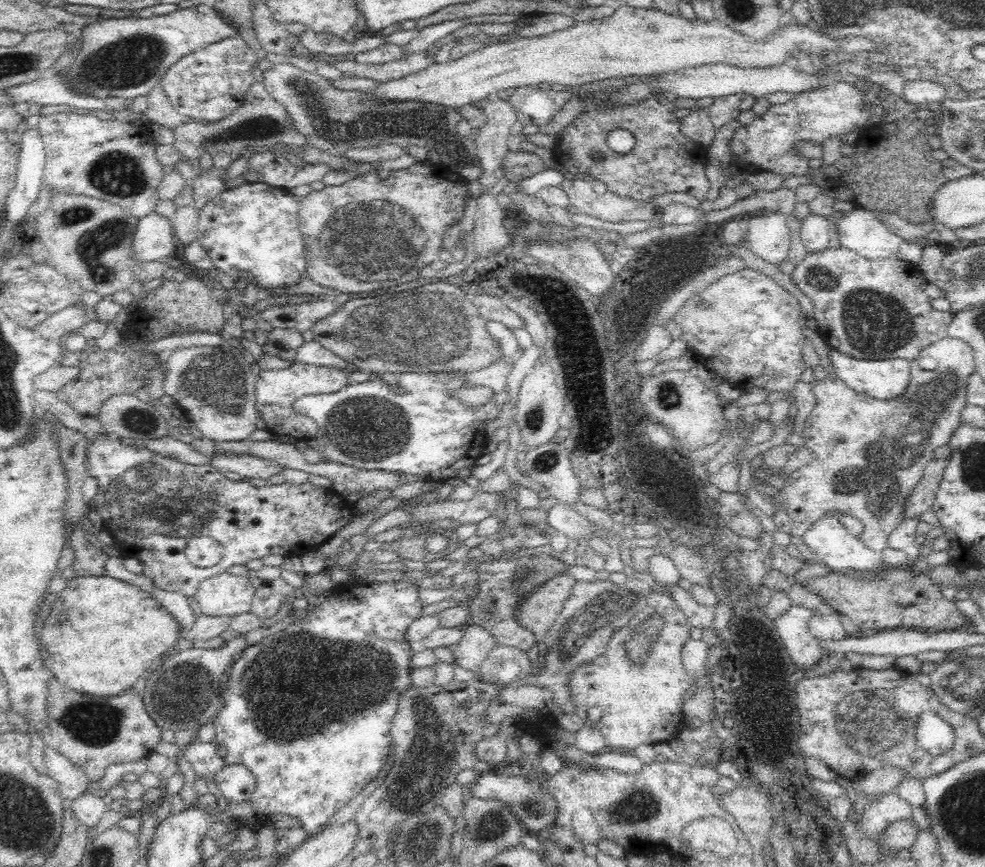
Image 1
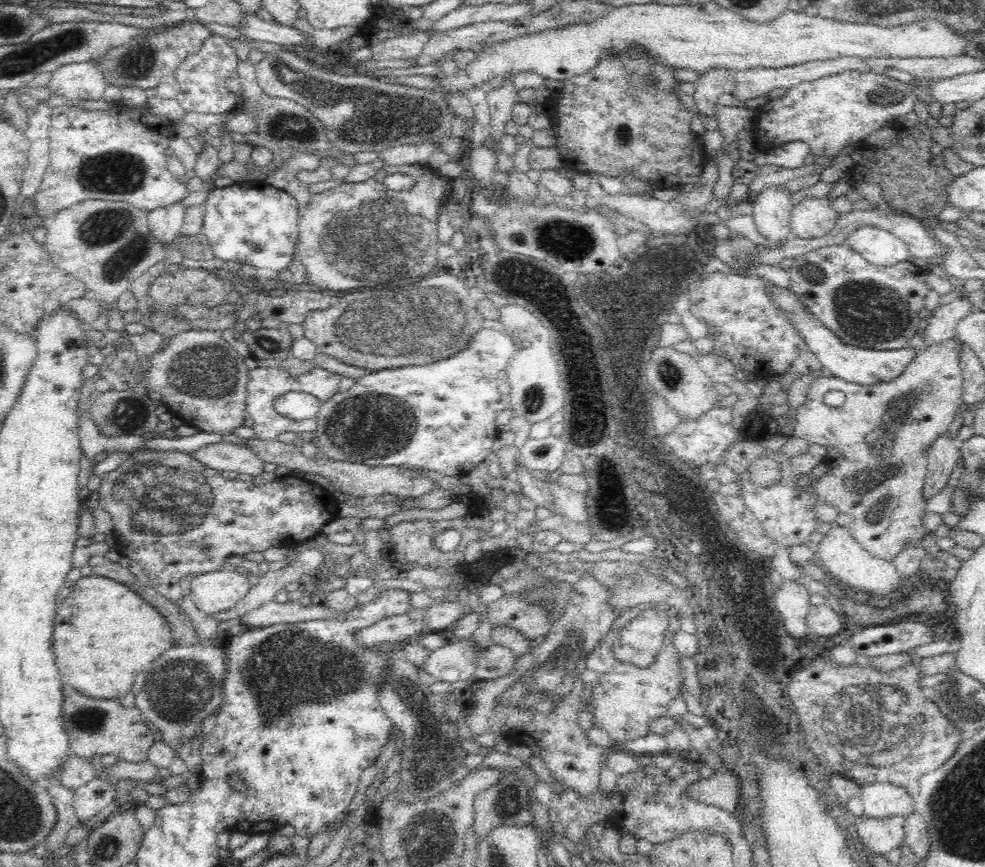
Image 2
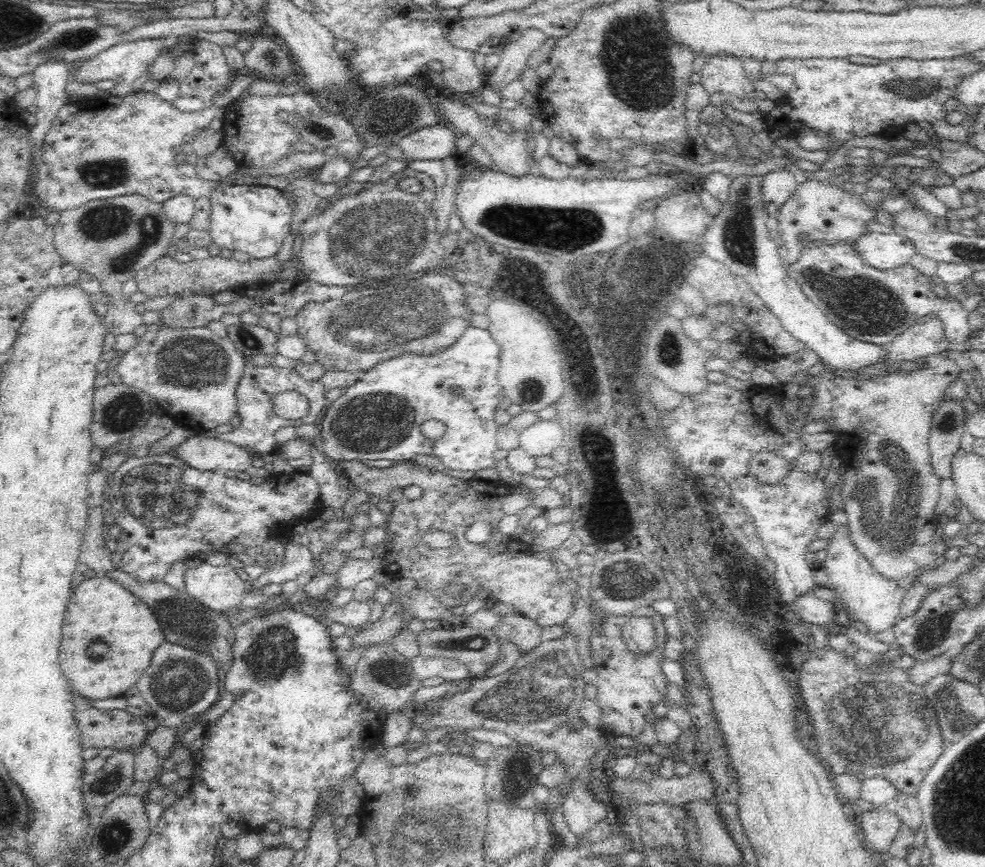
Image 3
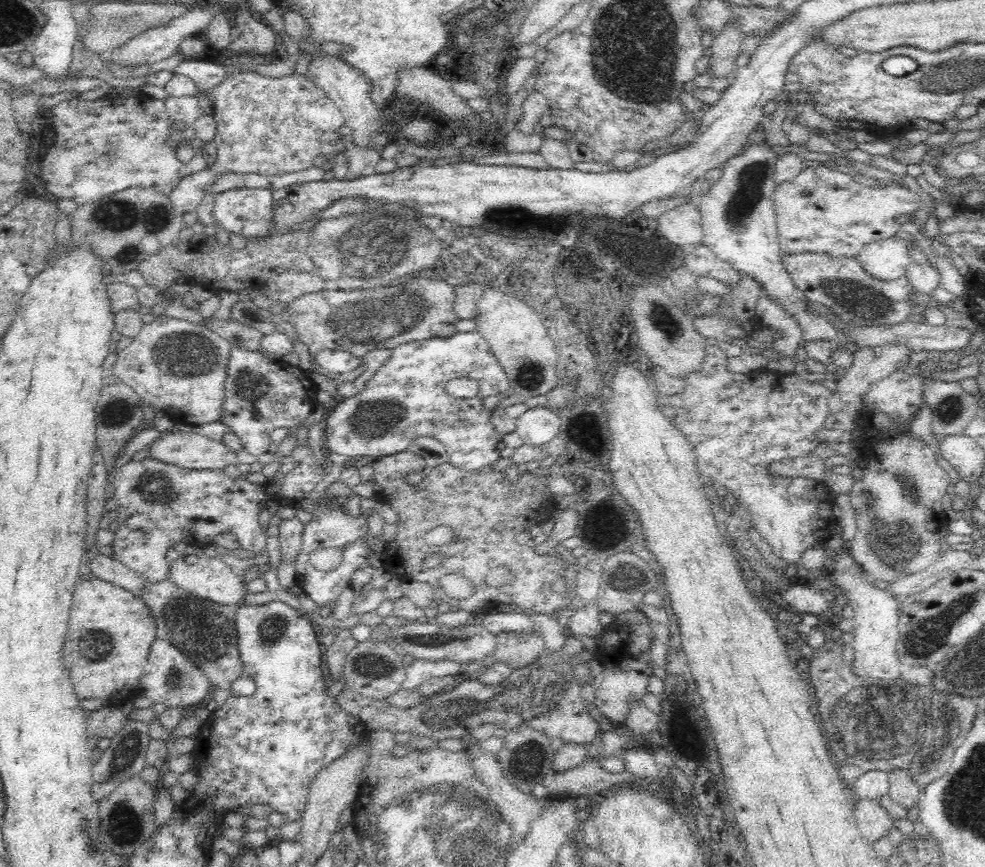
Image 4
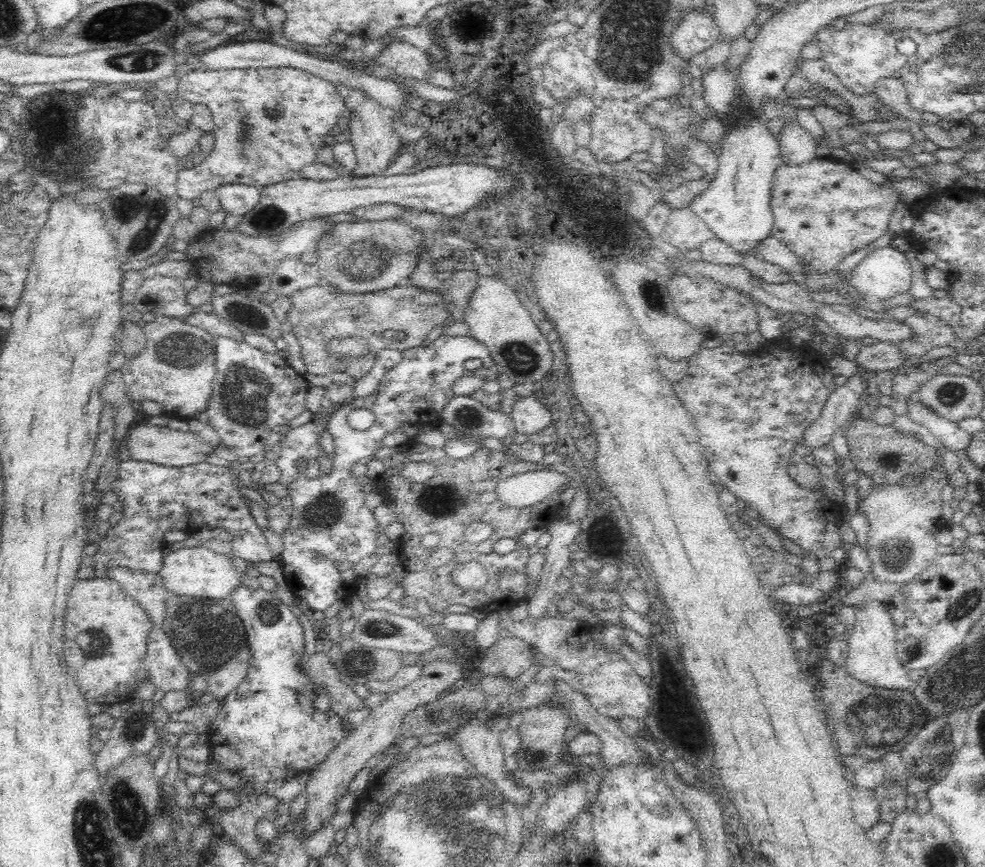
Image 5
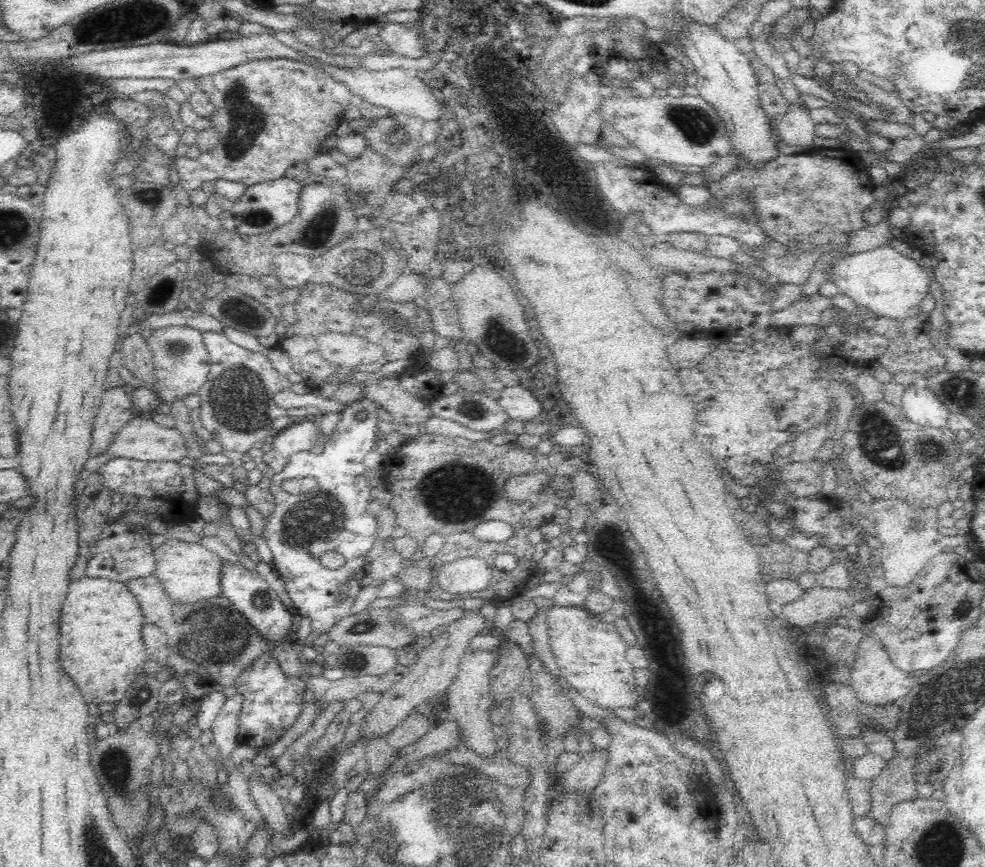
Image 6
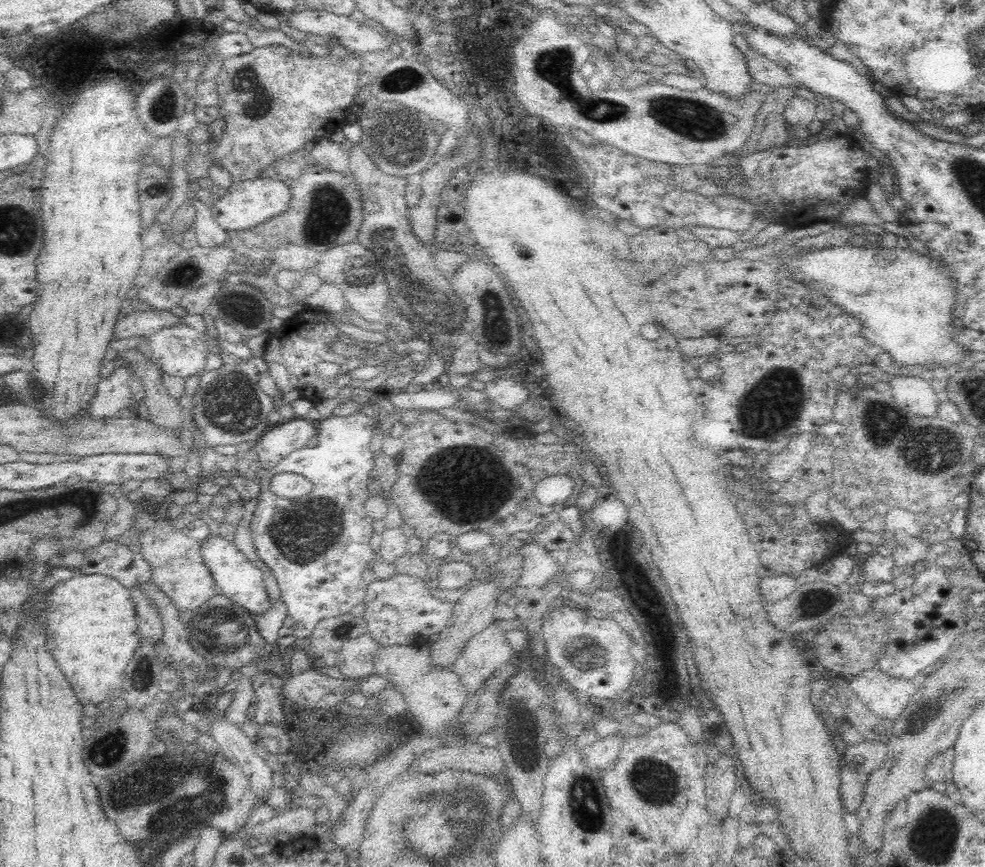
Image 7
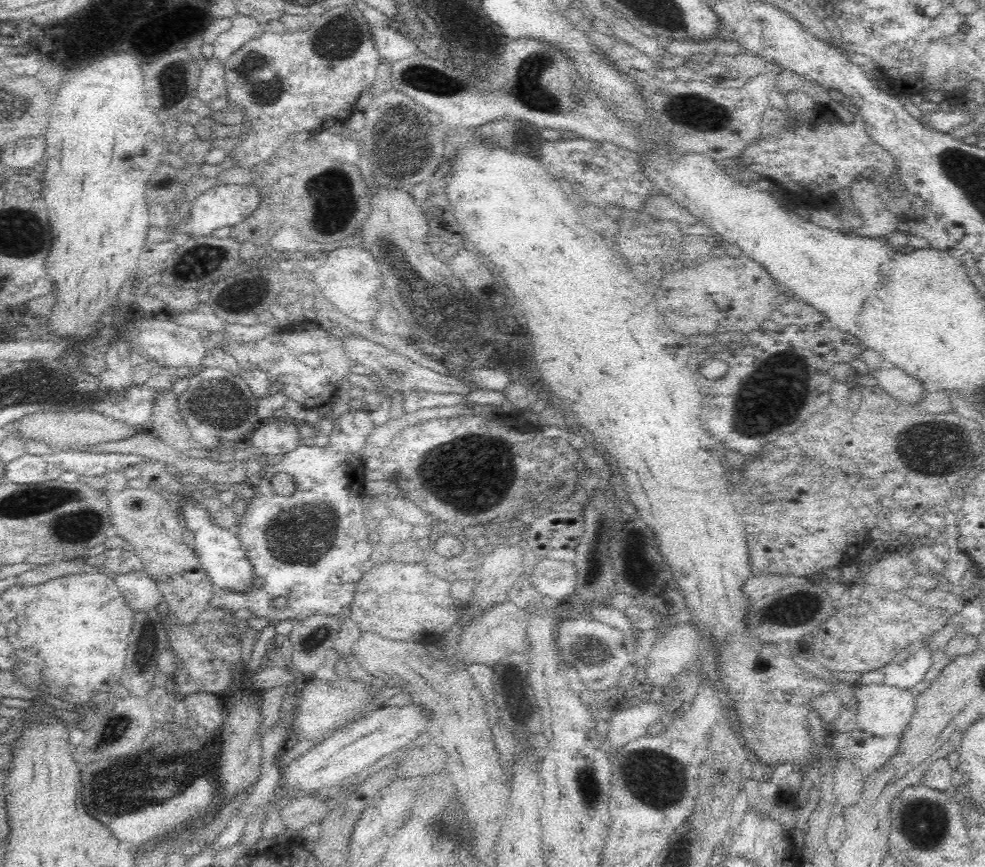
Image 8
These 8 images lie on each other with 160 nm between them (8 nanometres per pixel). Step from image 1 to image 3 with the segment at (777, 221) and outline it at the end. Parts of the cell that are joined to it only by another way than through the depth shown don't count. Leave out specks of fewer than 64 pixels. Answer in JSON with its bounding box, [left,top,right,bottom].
[761,167,797,221]

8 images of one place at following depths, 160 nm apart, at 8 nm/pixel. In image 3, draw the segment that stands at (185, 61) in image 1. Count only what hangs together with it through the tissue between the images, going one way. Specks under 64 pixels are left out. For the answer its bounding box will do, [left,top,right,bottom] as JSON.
[170,40,234,113]

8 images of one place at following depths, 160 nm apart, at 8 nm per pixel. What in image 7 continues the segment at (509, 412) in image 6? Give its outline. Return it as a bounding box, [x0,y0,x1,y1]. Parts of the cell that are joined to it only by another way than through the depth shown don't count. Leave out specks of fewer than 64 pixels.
[484,378,529,411]

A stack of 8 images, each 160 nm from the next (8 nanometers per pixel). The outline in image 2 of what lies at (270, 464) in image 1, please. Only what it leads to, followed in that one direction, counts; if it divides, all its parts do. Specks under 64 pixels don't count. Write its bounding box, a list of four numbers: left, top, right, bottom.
[191,441,265,478]

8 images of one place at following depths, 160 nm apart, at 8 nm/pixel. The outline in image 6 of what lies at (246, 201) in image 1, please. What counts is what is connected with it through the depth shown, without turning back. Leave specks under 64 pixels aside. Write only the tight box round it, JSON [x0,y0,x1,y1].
[175,58,352,202]

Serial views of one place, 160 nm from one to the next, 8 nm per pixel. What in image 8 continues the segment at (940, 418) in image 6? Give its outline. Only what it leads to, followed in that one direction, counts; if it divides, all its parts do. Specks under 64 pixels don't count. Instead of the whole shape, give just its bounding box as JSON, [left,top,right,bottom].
[868,364,926,405]

